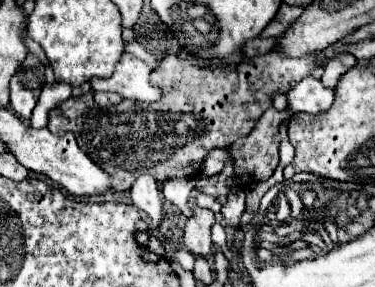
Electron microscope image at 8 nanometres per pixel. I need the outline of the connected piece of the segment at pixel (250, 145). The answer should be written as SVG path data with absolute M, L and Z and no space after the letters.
M267 109L255 125L255 131L245 135L243 139L237 139L229 147L241 185L253 185L273 175L279 163L279 125L289 117L291 115L287 115L287 109Z

